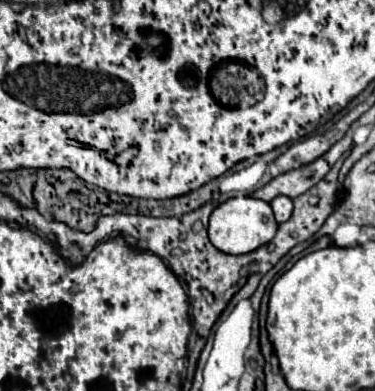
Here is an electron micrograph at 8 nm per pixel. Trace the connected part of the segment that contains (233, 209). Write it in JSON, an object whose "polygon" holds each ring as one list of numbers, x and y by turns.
{"polygon":[[242,195,242,197,234,197,234,199,224,201,222,205,218,205,212,211,208,235,210,235,210,241,216,249,230,253,230,255,244,255,244,253,258,249,260,245,270,243,272,237,276,235,276,229,278,229,278,223,274,219,272,207,262,199]]}

